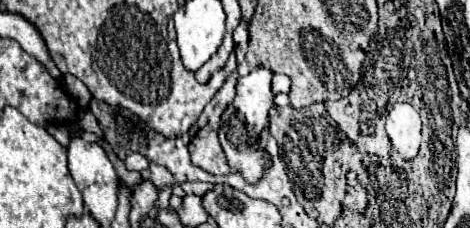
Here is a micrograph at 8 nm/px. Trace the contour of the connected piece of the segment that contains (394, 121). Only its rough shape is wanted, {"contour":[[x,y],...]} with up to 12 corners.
{"contour":[[394,103],[386,133],[404,159],[414,159],[422,141],[420,113]]}

